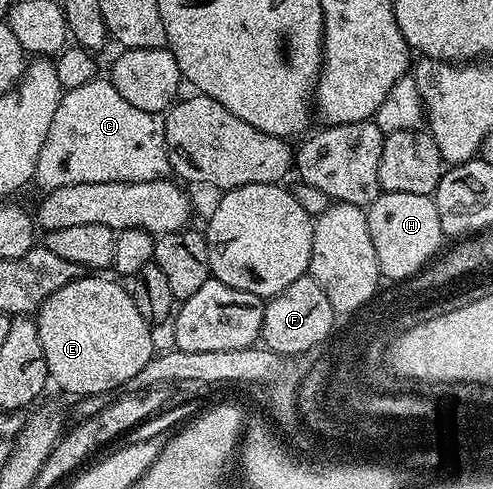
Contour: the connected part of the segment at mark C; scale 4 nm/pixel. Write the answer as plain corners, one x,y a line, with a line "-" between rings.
96,77
77,89
64,91
49,133
45,133
45,145
37,153
34,186
44,187
44,192
55,191
65,185
82,185
91,182
152,182
168,174
165,149
165,118
157,112
146,112
129,105
110,78

